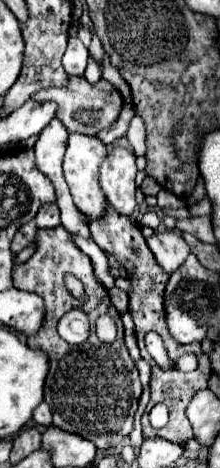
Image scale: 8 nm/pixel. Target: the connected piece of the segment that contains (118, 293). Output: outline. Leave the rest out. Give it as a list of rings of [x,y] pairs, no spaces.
[[[113,287],[113,289],[109,289],[109,297],[111,297],[111,303],[113,303],[121,313],[125,313],[125,311],[127,311],[129,297],[127,297],[127,293],[125,293],[125,291],[121,291],[121,289]]]

